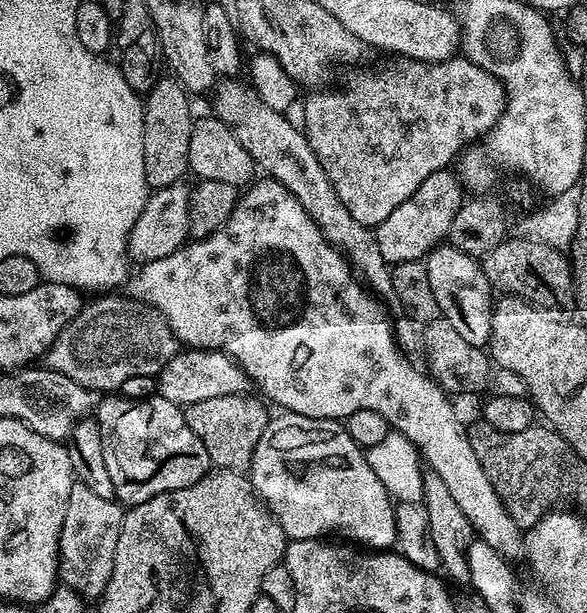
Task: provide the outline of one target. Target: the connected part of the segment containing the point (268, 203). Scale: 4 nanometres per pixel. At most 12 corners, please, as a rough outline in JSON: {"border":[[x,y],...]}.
{"border":[[272,179],[128,296],[270,402],[379,411],[506,559],[523,530],[378,298]]}

